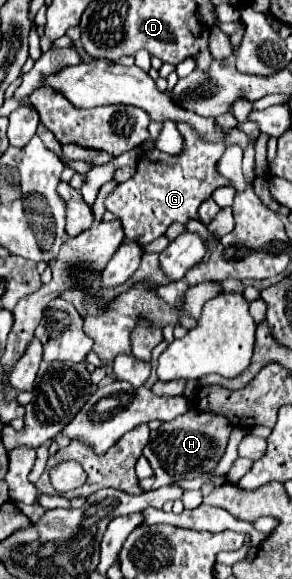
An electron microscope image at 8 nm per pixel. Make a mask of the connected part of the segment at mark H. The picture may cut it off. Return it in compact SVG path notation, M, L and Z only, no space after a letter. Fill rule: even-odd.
M190 410L190 412L182 414L180 418L162 422L158 430L150 432L150 442L144 448L144 456L148 458L150 466L154 468L154 478L140 480L140 488L144 492L148 492L148 490L156 490L160 486L166 486L170 482L210 474L226 450L230 432L232 432L230 422L224 416L212 414L212 412Z

